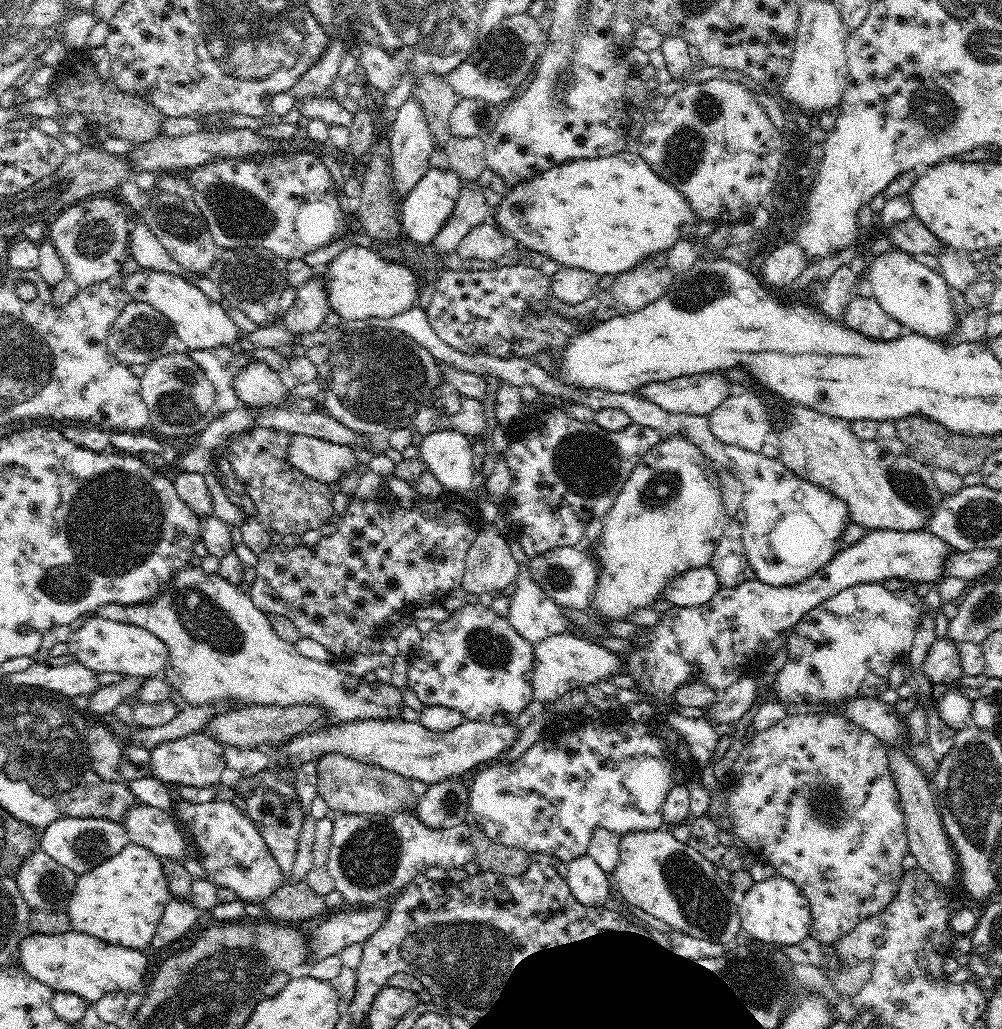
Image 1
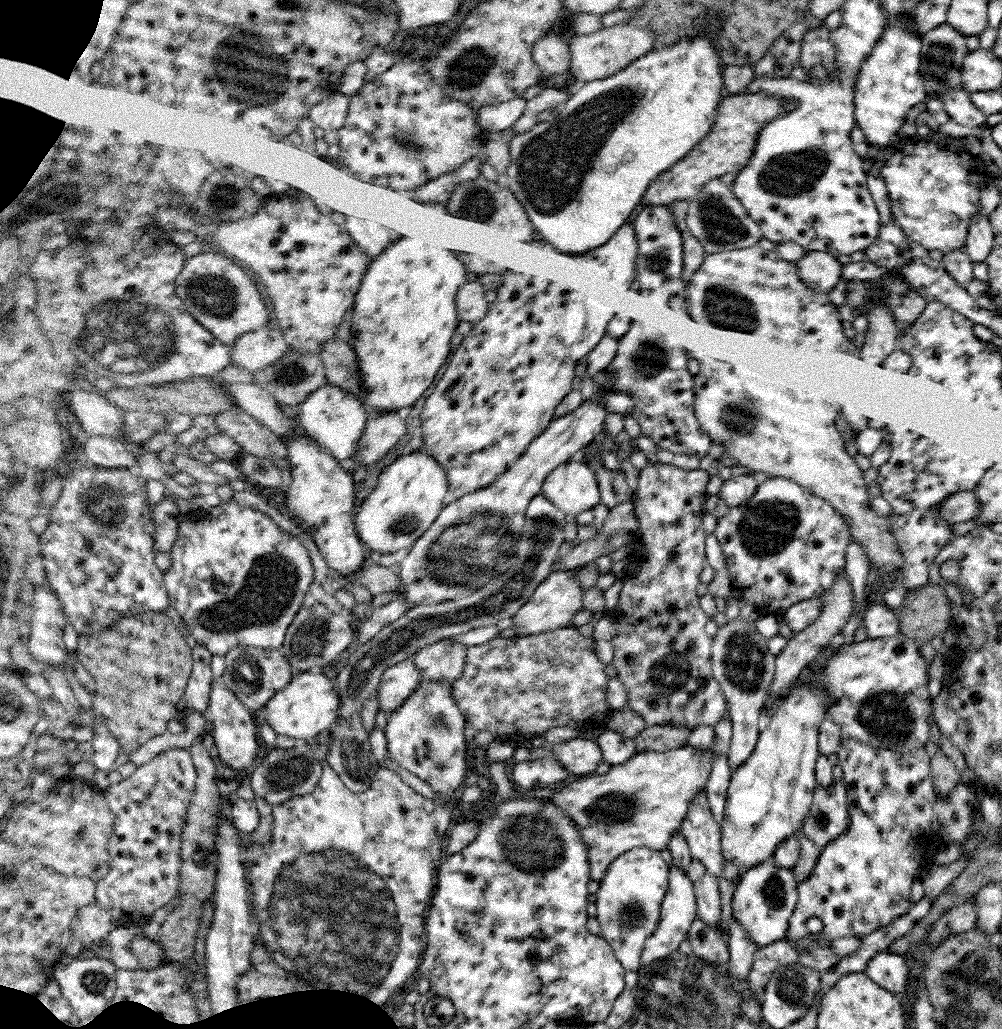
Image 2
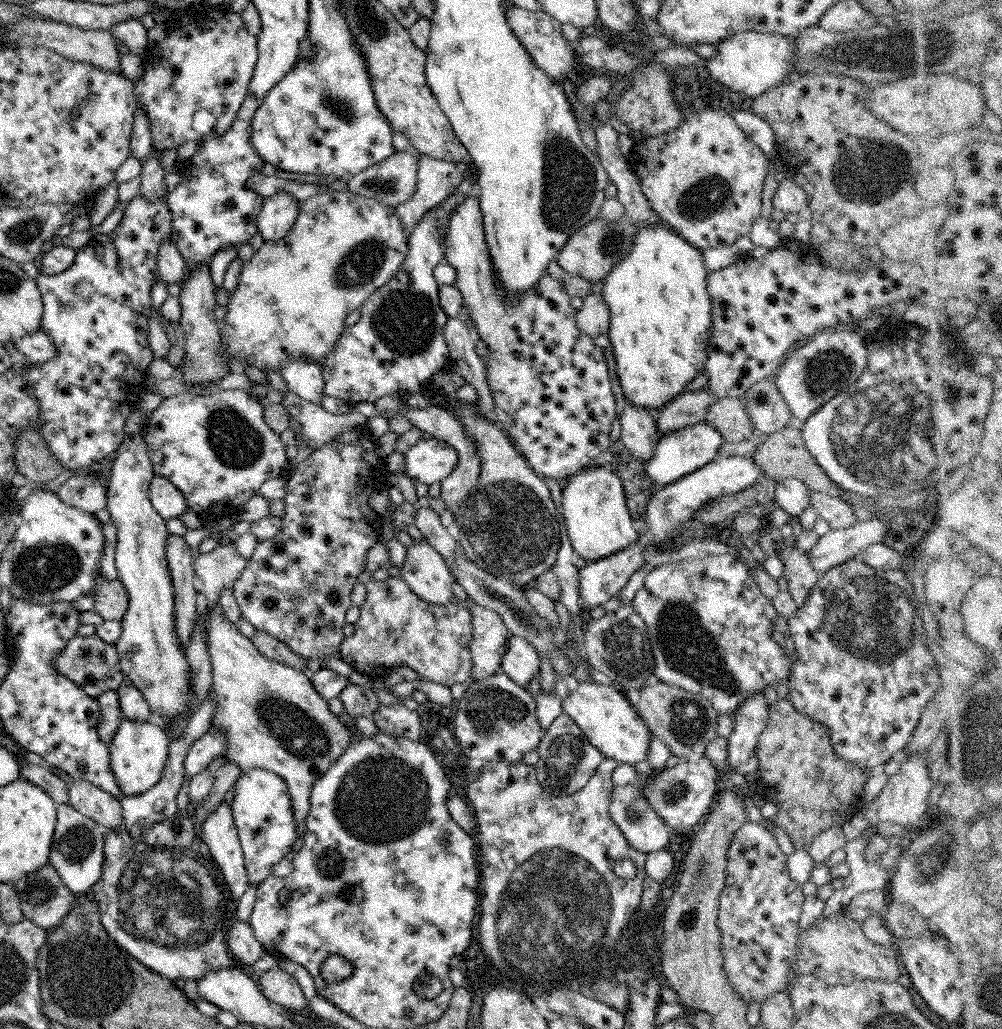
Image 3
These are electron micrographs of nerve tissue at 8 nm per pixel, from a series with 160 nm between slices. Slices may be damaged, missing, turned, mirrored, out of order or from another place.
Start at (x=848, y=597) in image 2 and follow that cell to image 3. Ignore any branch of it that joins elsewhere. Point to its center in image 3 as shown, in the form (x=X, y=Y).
(x=179, y=554)

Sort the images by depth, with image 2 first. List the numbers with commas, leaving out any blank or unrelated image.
2, 3, 1

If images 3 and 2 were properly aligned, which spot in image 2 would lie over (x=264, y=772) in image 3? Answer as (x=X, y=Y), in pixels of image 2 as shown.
(x=651, y=851)

